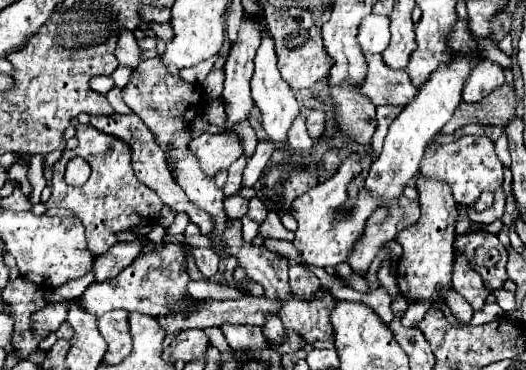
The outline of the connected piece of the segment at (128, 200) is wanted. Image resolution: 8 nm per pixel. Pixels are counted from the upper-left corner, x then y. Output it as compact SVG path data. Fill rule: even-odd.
M77 124L79 146L75 150L65 150L61 160L53 166L53 192L47 202L47 208L67 208L71 210L87 228L87 244L93 256L107 252L117 244L117 234L135 226L155 224L159 210L165 206L159 194L147 188L133 172L131 166L131 146L127 146L117 136L95 130L93 126ZM73 156L81 156L91 166L91 176L83 186L69 186L65 182L65 166Z

